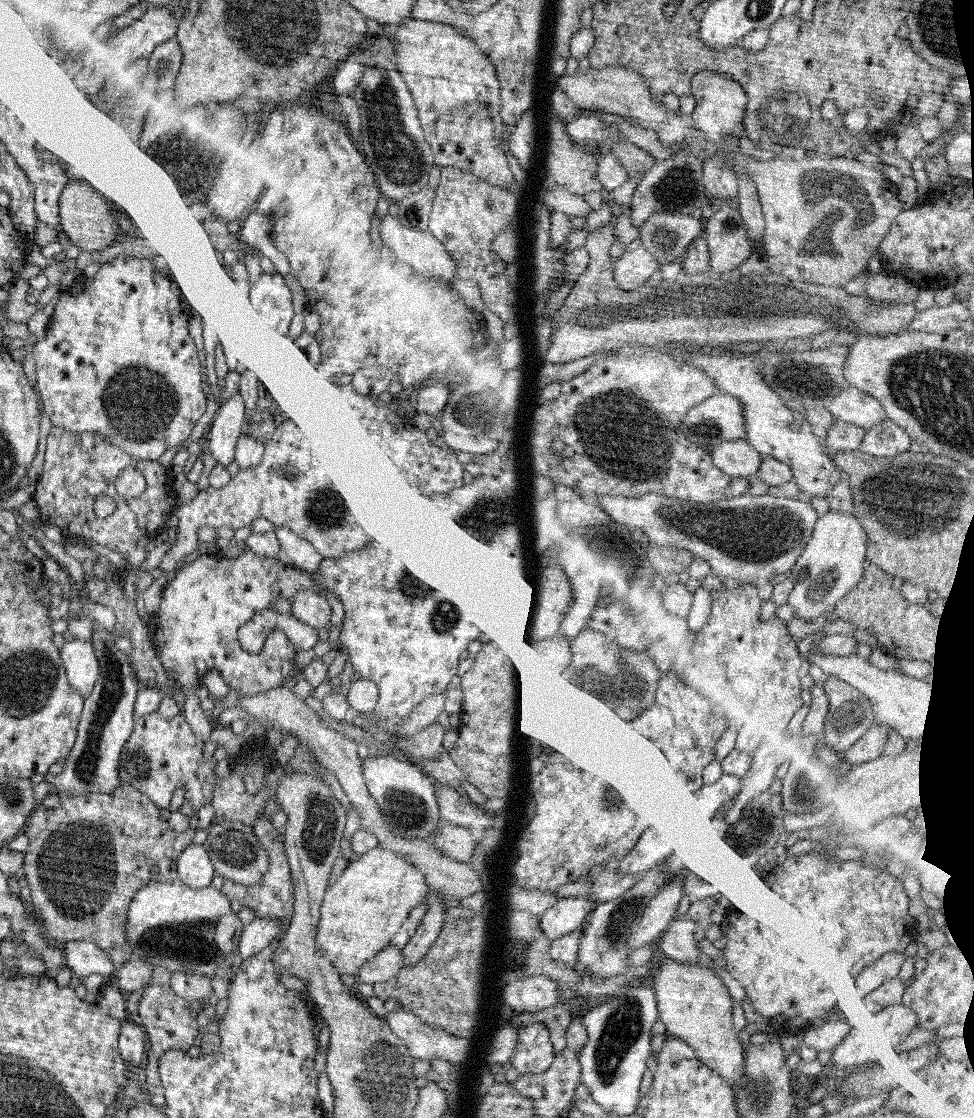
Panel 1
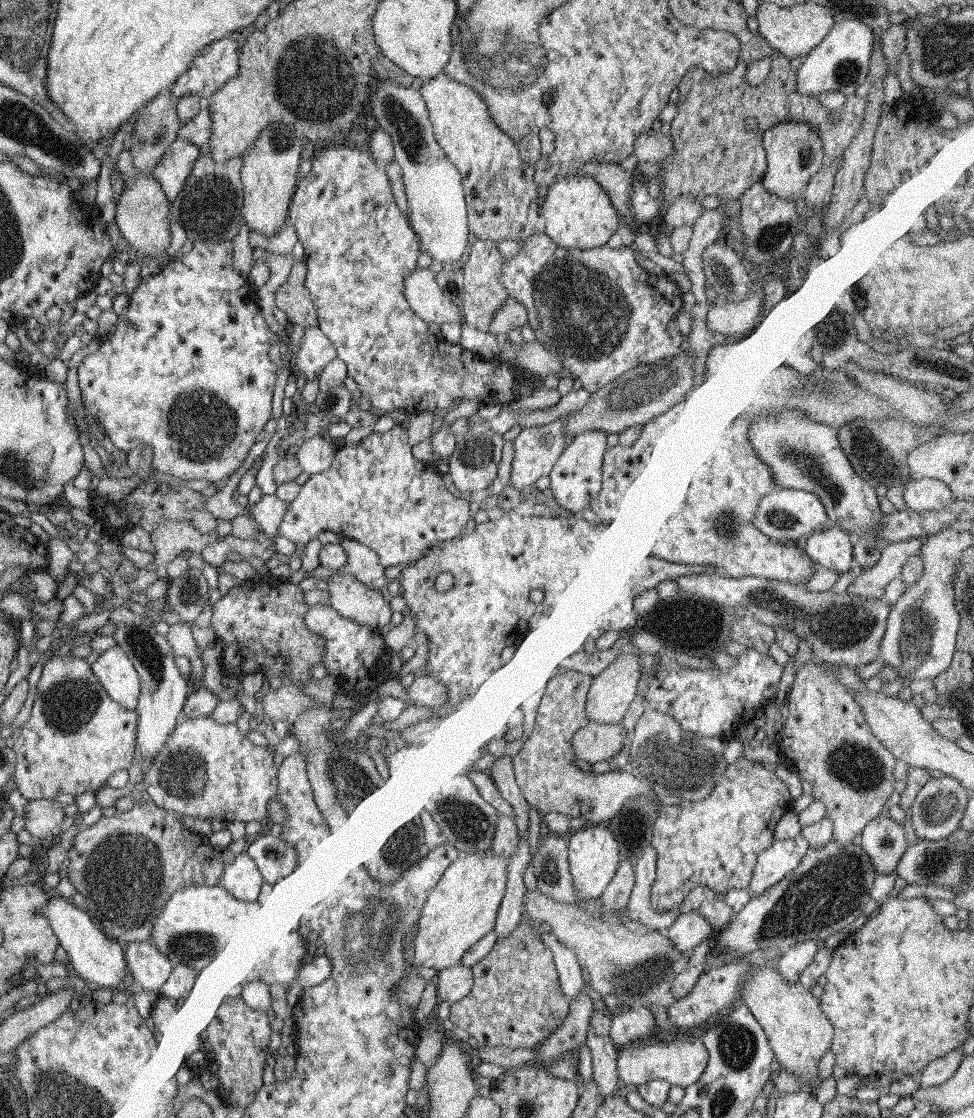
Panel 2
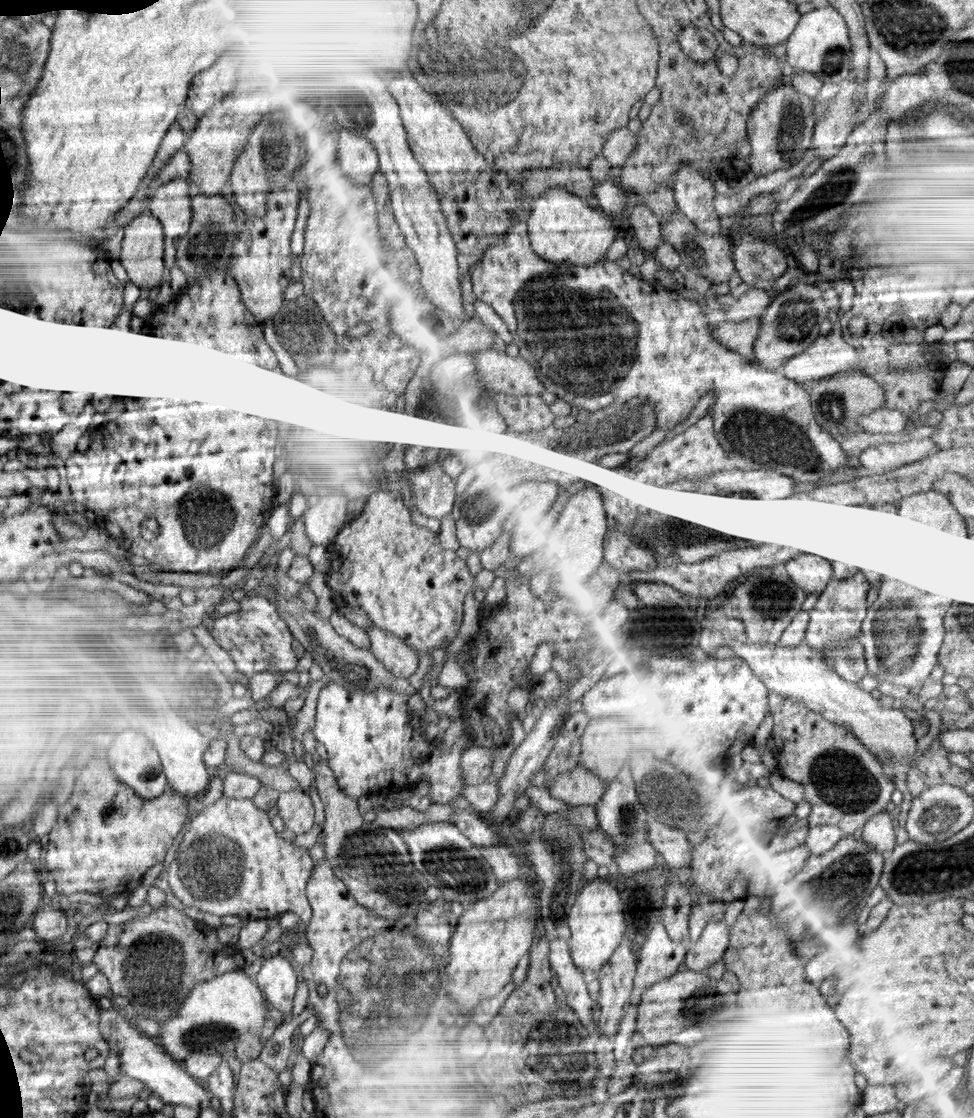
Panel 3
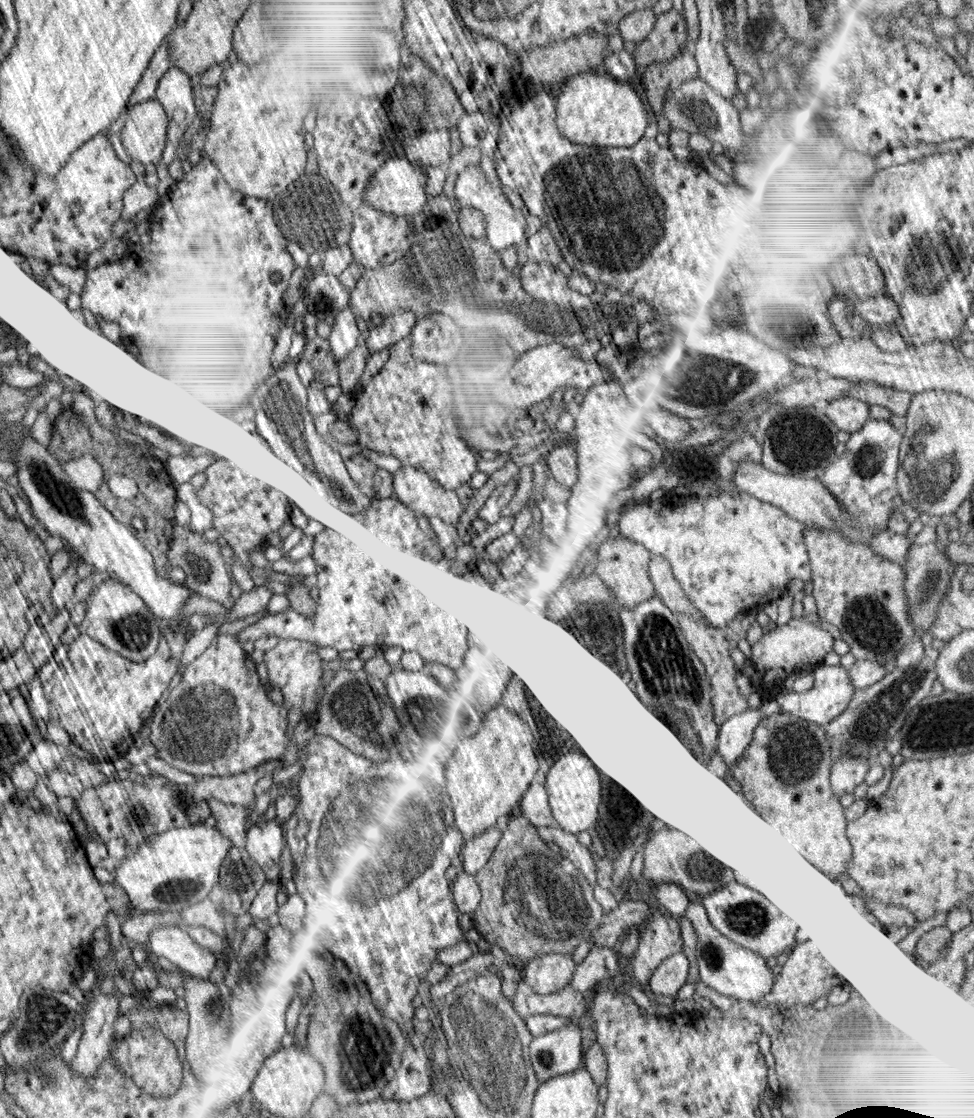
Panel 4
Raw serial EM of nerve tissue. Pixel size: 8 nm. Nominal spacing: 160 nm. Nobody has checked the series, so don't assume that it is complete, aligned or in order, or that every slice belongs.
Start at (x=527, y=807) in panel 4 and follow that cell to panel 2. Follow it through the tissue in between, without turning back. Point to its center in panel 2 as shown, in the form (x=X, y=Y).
(x=572, y=981)

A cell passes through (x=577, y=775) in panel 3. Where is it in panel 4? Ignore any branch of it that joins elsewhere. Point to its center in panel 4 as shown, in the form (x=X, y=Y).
(x=579, y=590)

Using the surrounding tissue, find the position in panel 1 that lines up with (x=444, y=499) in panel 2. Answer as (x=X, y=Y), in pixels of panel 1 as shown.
(x=425, y=451)

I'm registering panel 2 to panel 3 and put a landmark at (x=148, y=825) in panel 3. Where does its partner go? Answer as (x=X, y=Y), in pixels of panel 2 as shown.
(x=117, y=732)

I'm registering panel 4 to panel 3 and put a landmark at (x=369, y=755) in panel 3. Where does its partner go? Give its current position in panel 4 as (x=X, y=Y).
(x=368, y=604)

